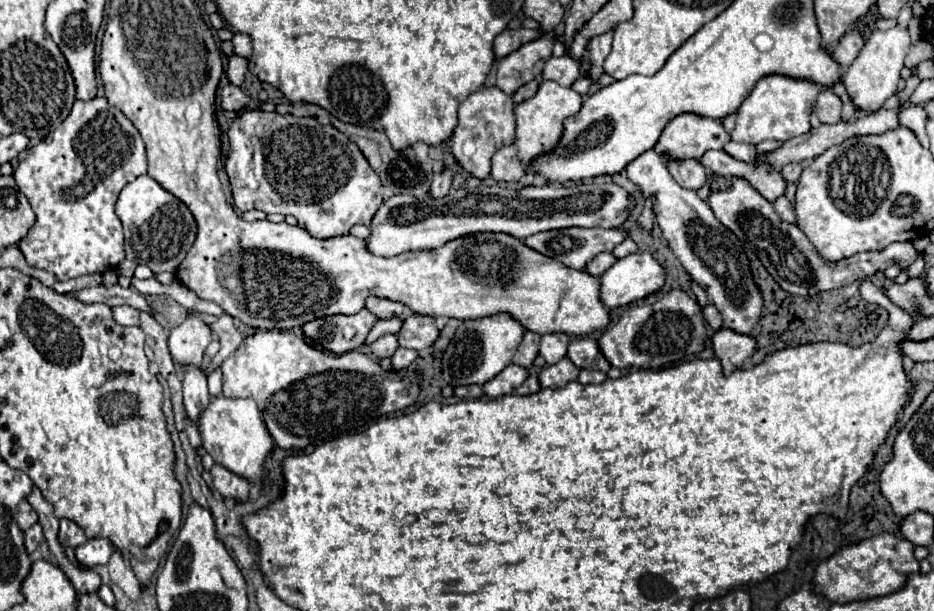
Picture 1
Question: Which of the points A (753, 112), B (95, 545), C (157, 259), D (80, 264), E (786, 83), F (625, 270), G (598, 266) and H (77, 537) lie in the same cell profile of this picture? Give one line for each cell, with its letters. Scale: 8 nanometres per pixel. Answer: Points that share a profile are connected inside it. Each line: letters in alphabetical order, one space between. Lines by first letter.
A E
B
C
D
F
G
H

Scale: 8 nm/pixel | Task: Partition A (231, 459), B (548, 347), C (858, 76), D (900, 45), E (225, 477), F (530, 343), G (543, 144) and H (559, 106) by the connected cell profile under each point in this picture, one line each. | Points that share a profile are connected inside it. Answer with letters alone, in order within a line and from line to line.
A
B
C D
E
F
G H

